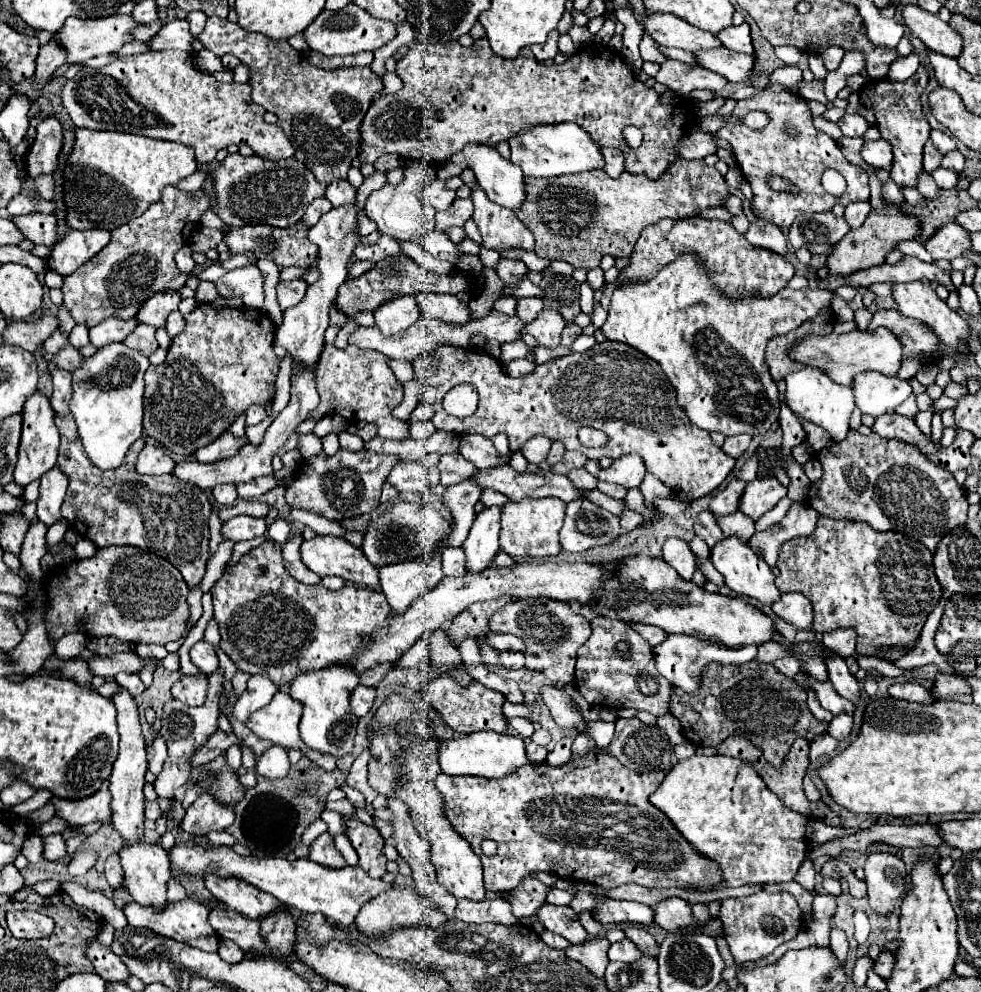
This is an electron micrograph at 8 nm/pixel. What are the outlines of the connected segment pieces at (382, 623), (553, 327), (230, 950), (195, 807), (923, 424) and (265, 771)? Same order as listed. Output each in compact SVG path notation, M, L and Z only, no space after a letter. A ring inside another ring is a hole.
M265 541L263 545L251 549L239 563L231 565L223 577L213 585L213 607L215 621L221 625L221 649L233 659L237 669L249 675L265 673L279 689L287 689L289 681L297 677L295 673L307 673L311 669L325 669L329 665L349 665L355 673L369 671L383 663L397 661L413 643L425 635L439 629L445 621L457 617L463 609L477 601L489 601L501 595L513 595L519 599L527 597L547 597L557 601L579 601L583 605L591 603L603 589L605 579L613 579L617 569L597 563L521 563L513 567L489 567L481 573L467 573L463 577L445 577L435 589L425 591L409 609L393 613L385 601L385 593L347 585L339 591L329 591L323 585L305 585L295 581L283 565L281 545L275 541Z
M543 309L543 313L531 325L525 327L525 333L535 337L539 345L553 349L559 345L559 335L563 327L565 327L565 321L557 311Z
M223 939L217 953L219 953L221 959L227 961L227 963L239 963L239 961L245 957L245 951L243 951L239 945L235 945L231 939Z
M209 791L201 793L195 803L187 807L181 829L189 835L205 835L209 831L223 831L235 819L233 805L221 805Z
M933 405L929 407L926 411L921 411L918 413L917 417L915 418L915 422L919 429L923 432L923 434L932 441L931 439L931 420L933 416Z
M271 745L259 757L257 773L261 773L267 779L279 779L279 777L285 777L285 773L289 771L289 765L291 763L287 757L287 749L279 745Z

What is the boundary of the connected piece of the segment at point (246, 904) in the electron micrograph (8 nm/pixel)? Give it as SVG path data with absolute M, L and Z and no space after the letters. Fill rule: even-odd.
M205 877L205 887L223 905L229 905L229 909L249 919L269 915L279 903L275 897L269 897L269 893L261 893L257 887L245 885L245 881L237 881L235 877L225 877L225 881L221 881L221 877Z

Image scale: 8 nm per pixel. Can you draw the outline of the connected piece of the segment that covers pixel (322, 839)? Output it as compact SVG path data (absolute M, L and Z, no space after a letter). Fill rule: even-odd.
M321 833L311 845L309 845L309 859L325 865L325 867L345 867L345 859L341 859L341 855L337 853L337 849L333 849L333 835L329 833Z

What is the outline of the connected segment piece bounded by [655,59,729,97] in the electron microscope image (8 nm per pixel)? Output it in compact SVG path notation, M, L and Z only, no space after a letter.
M671 59L661 65L661 71L655 75L655 79L683 97L687 97L695 89L721 91L729 85L725 77L721 77L719 73L701 69L699 65L685 65L685 63L671 61Z

